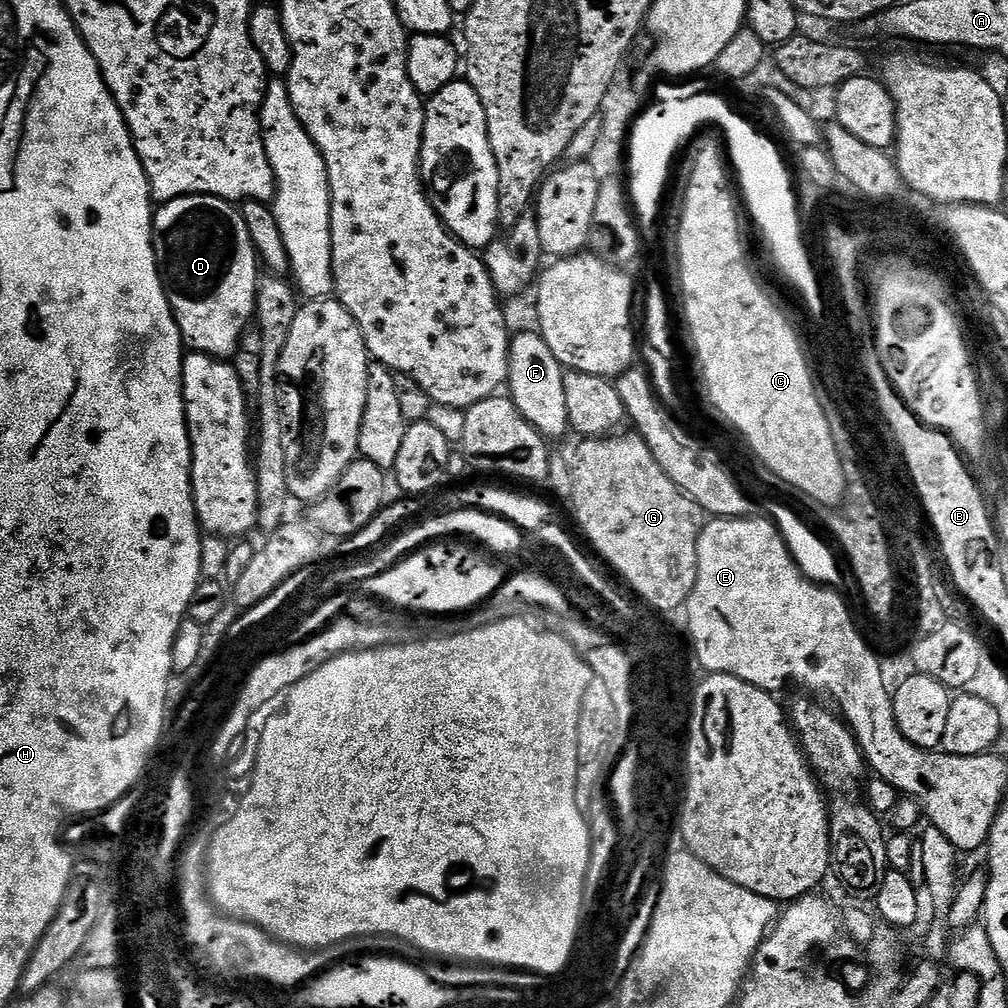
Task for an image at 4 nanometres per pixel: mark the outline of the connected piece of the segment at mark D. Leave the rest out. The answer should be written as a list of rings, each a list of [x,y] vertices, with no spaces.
[[[180,196],[161,203],[152,217],[152,245],[185,345],[204,356],[231,357],[256,314],[258,257],[243,211],[217,196]]]

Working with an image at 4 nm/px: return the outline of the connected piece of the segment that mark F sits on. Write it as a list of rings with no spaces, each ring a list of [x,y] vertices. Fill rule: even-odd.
[[[539,331],[520,332],[511,337],[508,346],[507,391],[518,406],[518,410],[540,431],[545,438],[569,435],[568,415],[566,414],[566,390],[564,389],[565,369],[554,358],[550,346],[546,346]]]

